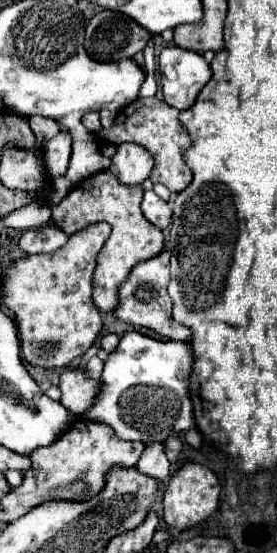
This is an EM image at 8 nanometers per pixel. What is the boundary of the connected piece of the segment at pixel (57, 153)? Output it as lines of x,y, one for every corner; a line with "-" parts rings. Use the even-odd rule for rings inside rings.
60,132
44,146
44,164
50,176
62,176
66,172
70,158
70,142
70,134

